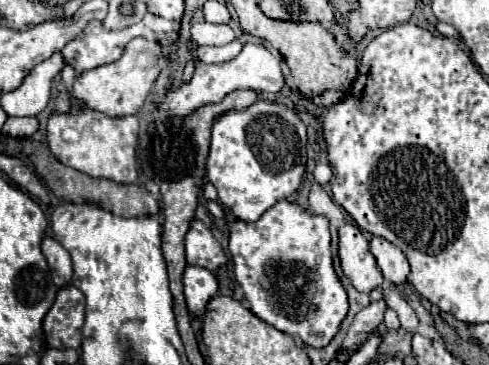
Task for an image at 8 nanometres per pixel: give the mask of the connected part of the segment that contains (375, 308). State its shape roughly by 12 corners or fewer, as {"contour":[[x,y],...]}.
{"contour":[[371,302],[351,322],[343,346],[355,342],[355,334],[367,334],[381,326],[387,304]]}

